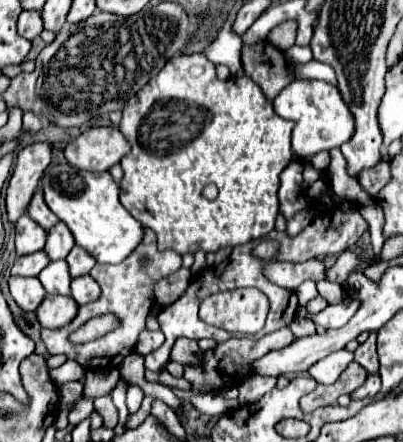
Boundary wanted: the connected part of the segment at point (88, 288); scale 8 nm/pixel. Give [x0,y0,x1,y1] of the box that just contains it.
[72,275,100,305]

